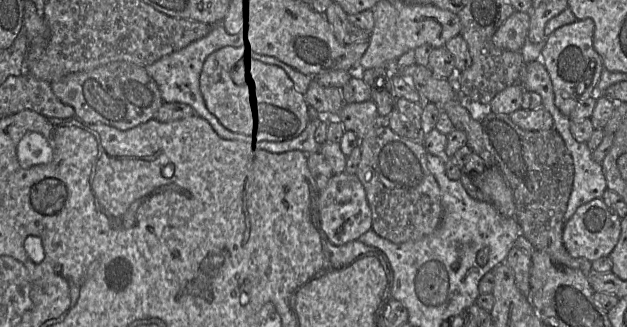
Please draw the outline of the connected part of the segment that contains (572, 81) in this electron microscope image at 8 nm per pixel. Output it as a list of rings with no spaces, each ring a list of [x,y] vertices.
[[[592,19],[576,20],[558,28],[547,37],[542,50],[541,61],[552,82],[555,105],[565,116],[570,117],[580,102],[598,94],[597,85],[604,65],[593,46],[594,29]]]

